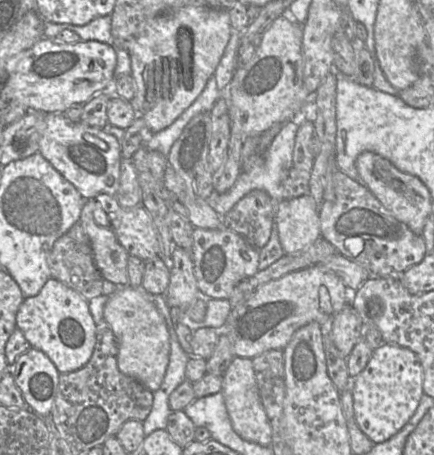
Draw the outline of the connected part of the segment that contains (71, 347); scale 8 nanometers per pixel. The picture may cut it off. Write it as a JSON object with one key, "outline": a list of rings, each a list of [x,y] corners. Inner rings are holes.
{"outline":[[[50,278],[37,295],[23,300],[17,312],[16,327],[22,331],[32,348],[41,350],[49,357],[61,374],[84,367],[90,360],[96,343],[96,323],[89,311],[88,301],[54,278]]]}

